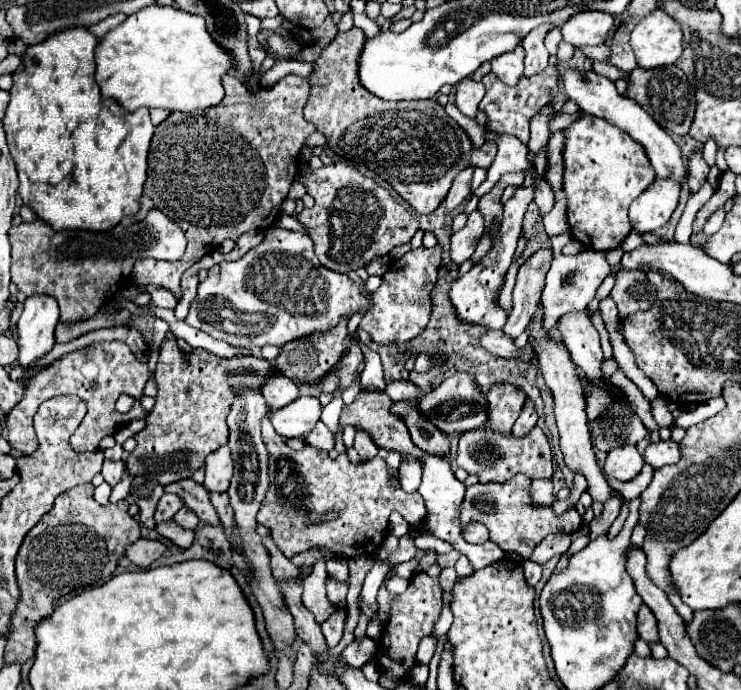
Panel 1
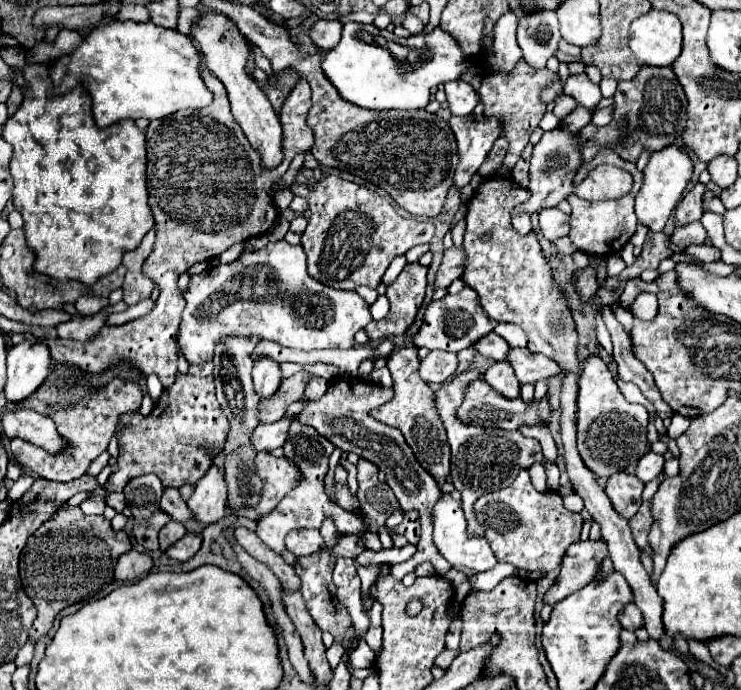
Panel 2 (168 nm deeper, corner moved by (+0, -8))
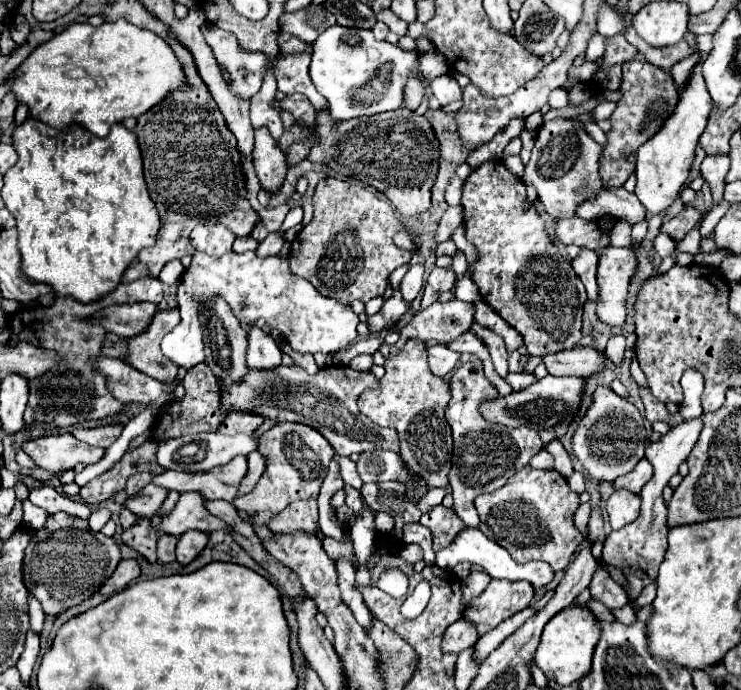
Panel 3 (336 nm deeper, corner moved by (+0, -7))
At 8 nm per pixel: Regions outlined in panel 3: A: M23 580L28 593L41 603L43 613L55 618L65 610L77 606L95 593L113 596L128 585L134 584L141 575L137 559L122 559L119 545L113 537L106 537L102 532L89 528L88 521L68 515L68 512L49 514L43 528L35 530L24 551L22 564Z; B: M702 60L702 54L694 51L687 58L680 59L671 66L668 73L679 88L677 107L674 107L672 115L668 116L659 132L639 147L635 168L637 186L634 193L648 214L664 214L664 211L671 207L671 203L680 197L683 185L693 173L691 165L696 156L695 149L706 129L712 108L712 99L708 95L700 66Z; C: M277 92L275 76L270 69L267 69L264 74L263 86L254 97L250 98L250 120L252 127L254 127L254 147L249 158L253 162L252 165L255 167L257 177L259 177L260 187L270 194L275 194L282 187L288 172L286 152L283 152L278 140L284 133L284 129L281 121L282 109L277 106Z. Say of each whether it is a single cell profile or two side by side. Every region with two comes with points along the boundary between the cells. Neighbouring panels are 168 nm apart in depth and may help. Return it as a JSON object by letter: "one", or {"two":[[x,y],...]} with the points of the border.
{"A":{"two":[[122,560],[100,586],[100,591]]},"B":{"two":[[699,65],[692,70],[684,87],[679,89]]},"C":{"two":[[254,128],[263,125],[277,139]]}}

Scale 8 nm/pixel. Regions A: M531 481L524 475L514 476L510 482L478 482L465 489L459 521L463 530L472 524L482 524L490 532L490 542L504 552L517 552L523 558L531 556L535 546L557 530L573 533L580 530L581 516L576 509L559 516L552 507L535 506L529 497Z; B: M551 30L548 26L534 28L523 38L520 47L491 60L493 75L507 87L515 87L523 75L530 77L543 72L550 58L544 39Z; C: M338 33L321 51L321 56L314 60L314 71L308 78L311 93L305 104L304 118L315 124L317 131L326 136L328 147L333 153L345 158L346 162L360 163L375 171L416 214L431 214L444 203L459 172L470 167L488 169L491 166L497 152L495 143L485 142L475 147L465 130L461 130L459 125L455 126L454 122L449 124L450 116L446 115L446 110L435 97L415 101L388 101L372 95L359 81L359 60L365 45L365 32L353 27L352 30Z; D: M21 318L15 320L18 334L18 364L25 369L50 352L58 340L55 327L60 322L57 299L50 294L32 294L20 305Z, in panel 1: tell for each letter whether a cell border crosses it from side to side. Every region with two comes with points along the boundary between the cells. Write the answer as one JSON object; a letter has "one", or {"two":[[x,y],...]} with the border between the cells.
{"A":"one","B":{"two":[[521,46],[523,49],[524,74]]},"C":"one","D":"one"}

